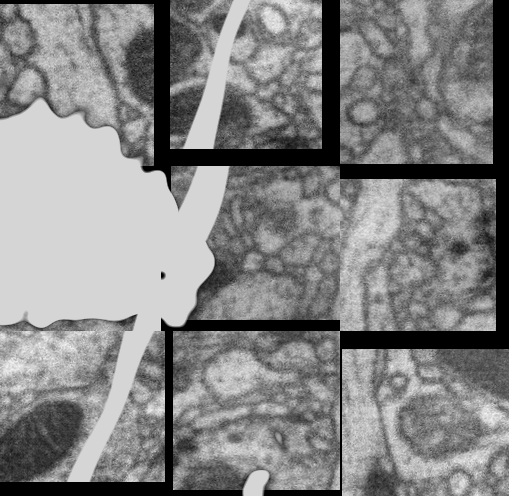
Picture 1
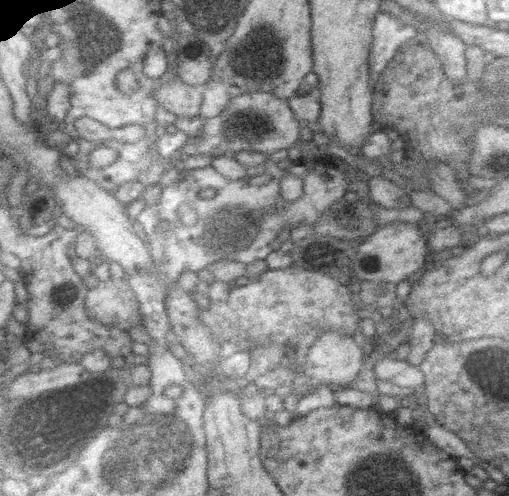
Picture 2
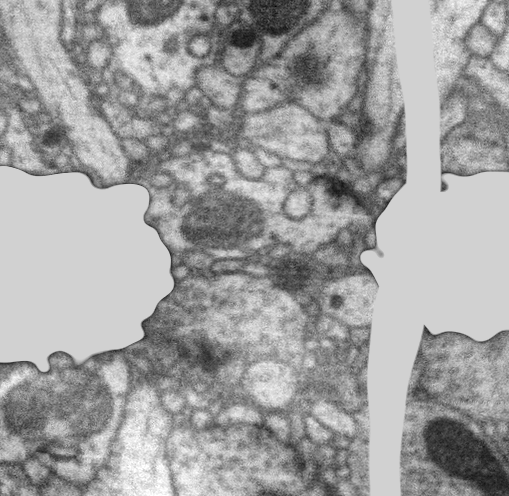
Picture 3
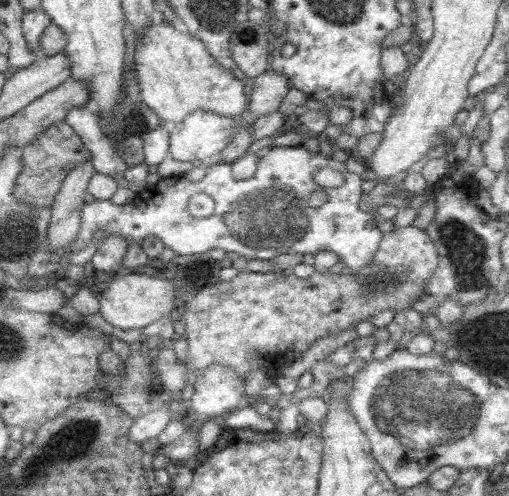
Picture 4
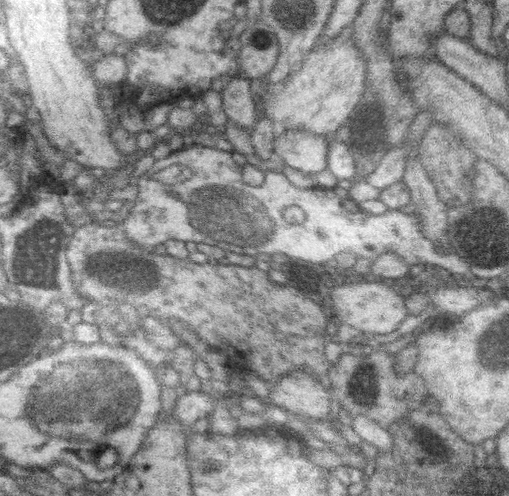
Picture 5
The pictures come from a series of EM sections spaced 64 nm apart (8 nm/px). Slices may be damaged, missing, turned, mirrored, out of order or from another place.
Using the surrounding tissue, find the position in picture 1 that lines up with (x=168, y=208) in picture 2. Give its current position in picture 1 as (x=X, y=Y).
(x=330, y=173)

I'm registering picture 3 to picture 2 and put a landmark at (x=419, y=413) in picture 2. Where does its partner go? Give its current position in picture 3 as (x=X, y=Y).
(x=335, y=458)

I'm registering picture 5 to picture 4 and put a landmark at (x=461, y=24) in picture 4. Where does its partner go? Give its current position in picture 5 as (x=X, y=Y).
(x=41, y=30)

